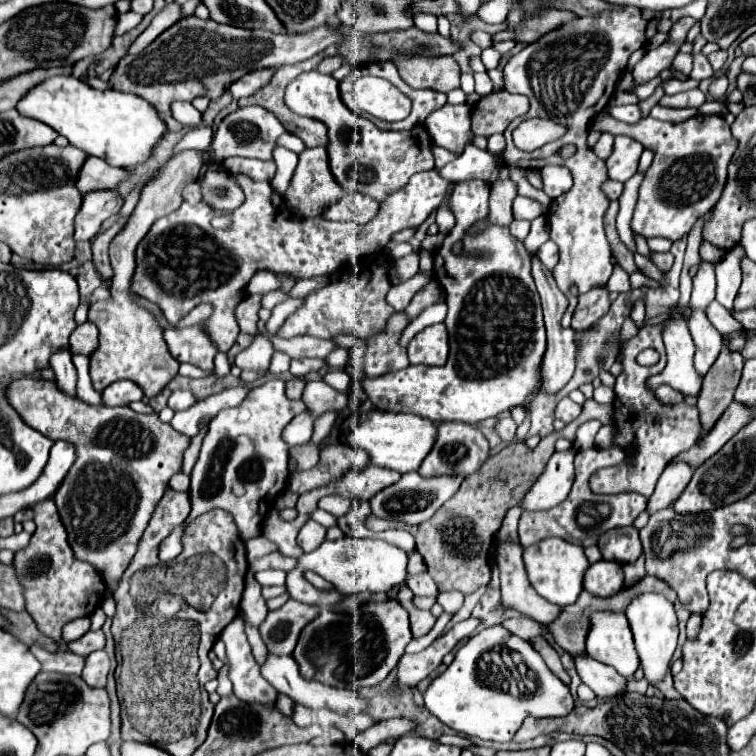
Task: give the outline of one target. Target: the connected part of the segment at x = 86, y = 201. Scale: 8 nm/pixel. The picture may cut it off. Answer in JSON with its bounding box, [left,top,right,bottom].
[75,189,123,241]

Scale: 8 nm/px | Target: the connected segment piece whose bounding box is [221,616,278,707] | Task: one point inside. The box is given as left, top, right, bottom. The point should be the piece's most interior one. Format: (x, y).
(248, 684)

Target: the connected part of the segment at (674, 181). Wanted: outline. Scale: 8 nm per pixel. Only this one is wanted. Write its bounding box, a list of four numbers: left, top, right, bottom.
[591,113,737,241]

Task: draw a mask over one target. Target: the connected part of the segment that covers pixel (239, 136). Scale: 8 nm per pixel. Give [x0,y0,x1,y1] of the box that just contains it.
[203,105,285,163]

